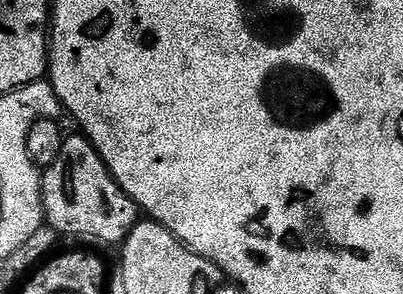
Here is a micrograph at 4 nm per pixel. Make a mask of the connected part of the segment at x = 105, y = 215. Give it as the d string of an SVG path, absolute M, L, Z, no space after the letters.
M69 134L65 138L62 153L58 153L58 161L54 161L54 165L48 167L42 175L44 217L47 226L55 230L57 236L64 238L65 235L68 239L81 239L84 243L123 244L138 222L138 208L132 198L116 184L91 141L85 139L83 134L75 134Z

